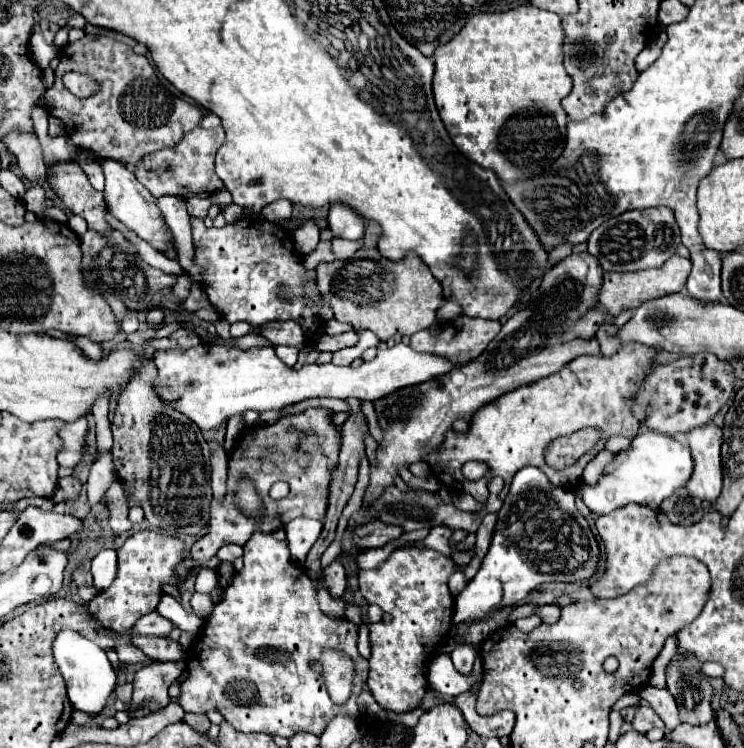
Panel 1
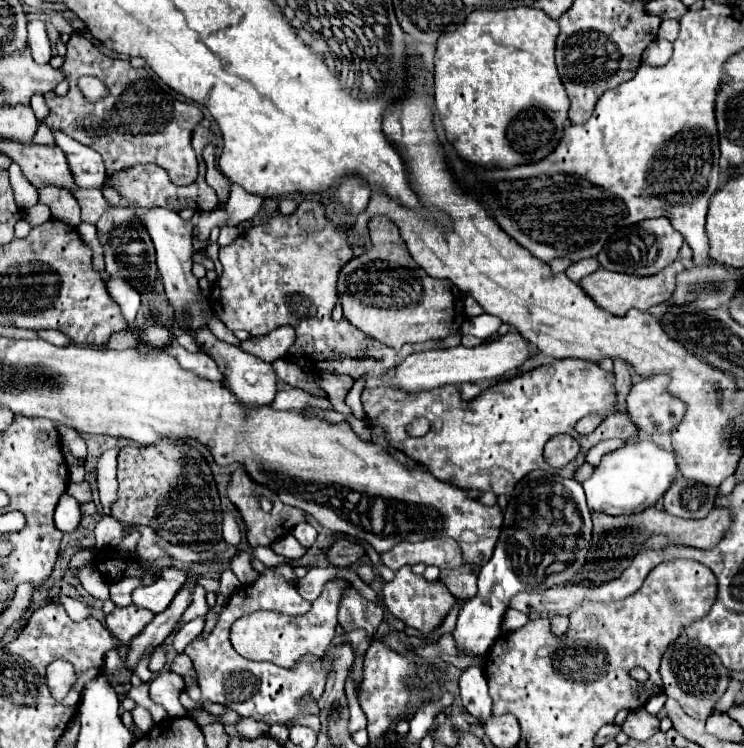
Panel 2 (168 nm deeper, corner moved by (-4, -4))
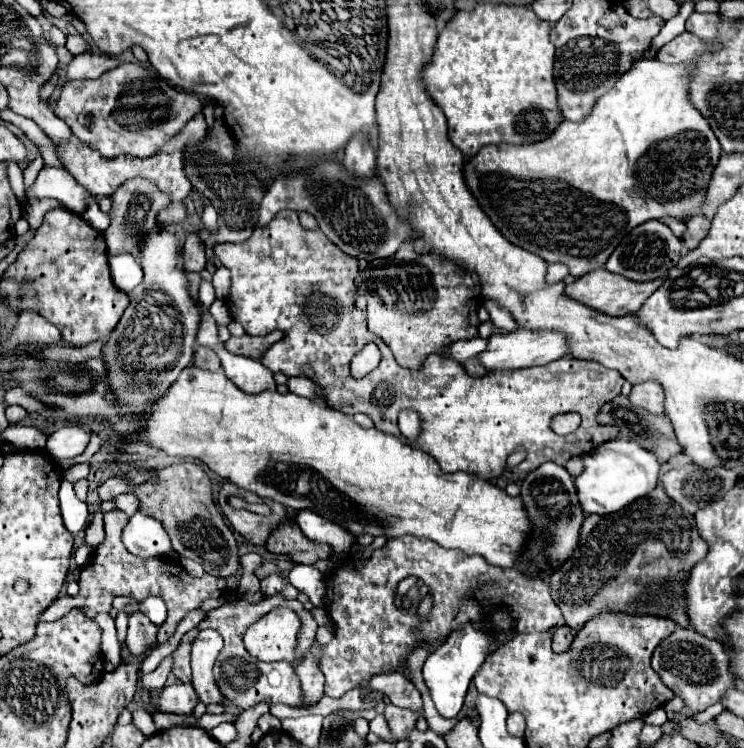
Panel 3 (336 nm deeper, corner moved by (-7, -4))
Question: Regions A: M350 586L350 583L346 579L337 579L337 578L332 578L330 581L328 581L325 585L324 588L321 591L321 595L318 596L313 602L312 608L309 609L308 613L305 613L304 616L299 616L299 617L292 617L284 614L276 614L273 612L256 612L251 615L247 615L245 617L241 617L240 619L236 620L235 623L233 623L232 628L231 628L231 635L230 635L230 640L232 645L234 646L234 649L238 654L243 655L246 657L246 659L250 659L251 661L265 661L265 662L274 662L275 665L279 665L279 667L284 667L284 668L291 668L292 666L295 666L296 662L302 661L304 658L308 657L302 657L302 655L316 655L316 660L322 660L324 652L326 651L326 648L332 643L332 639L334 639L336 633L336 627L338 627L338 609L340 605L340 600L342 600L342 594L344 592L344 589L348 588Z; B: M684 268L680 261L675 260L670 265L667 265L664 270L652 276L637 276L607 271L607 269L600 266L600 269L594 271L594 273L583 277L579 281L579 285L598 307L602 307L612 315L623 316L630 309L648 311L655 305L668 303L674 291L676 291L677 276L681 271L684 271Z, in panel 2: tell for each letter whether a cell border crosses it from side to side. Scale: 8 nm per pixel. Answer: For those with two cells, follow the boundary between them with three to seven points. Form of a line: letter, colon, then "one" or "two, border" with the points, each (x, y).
A: one
B: one

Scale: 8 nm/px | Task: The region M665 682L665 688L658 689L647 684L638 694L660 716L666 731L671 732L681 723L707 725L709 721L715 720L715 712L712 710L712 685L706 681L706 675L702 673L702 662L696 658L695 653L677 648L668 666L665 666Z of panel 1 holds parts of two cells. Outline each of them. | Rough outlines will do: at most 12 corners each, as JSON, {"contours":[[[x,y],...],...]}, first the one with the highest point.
{"contours":[[[677,648],[665,688],[682,723],[715,720],[712,685],[695,653]],[[650,684],[639,696],[671,732],[681,725],[679,710],[667,688]]]}

